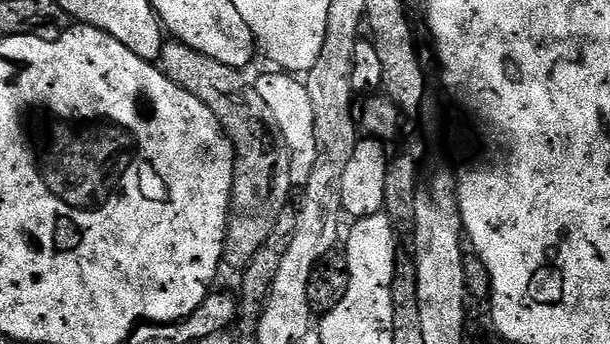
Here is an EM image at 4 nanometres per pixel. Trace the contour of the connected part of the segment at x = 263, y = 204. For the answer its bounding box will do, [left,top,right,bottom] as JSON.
[158,42,294,270]

